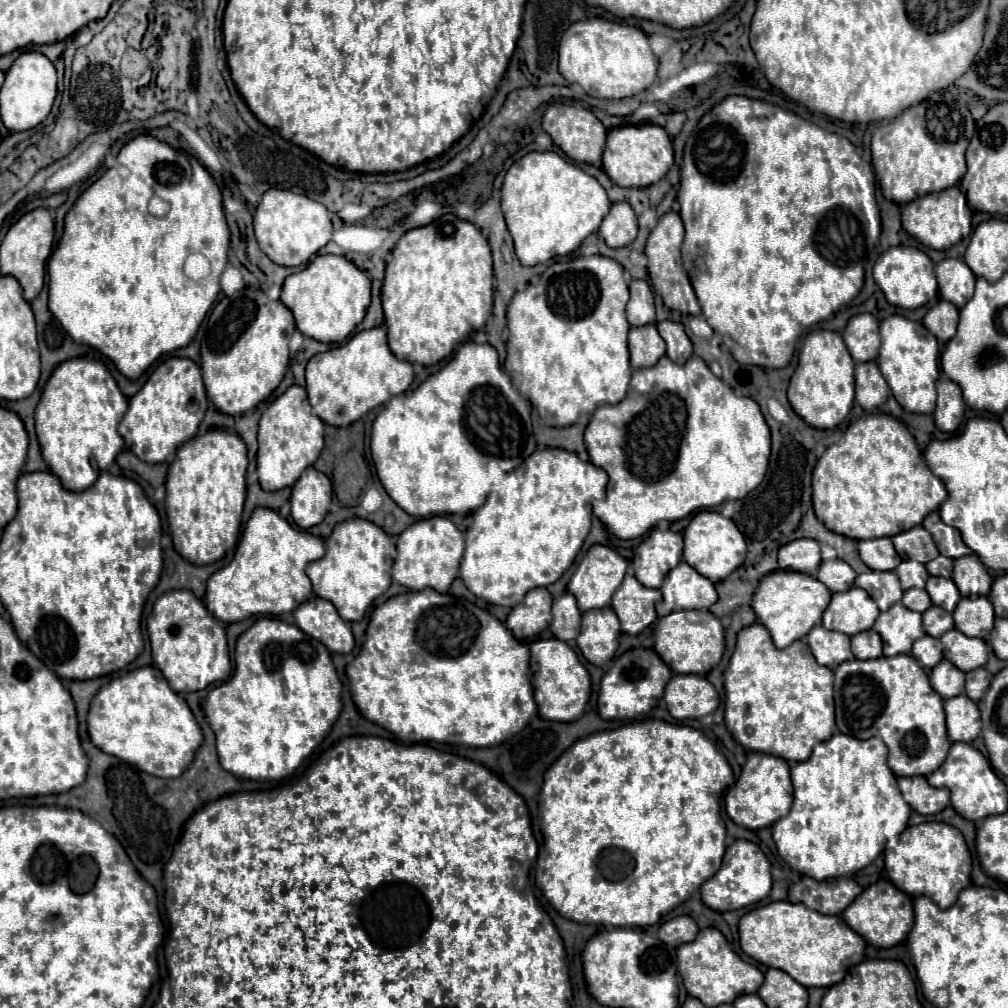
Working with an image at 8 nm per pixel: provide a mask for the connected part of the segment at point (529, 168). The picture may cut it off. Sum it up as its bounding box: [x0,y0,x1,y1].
[501,152,611,266]

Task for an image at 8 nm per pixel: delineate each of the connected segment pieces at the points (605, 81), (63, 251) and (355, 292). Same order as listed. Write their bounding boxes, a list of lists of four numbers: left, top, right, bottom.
[[559,18,657,98],[49,136,229,380],[281,254,371,342]]

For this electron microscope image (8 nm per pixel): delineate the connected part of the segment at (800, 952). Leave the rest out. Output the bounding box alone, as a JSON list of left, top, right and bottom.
[739,900,865,988]

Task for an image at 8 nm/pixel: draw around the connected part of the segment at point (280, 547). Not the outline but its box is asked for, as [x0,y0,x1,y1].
[203,506,325,624]

